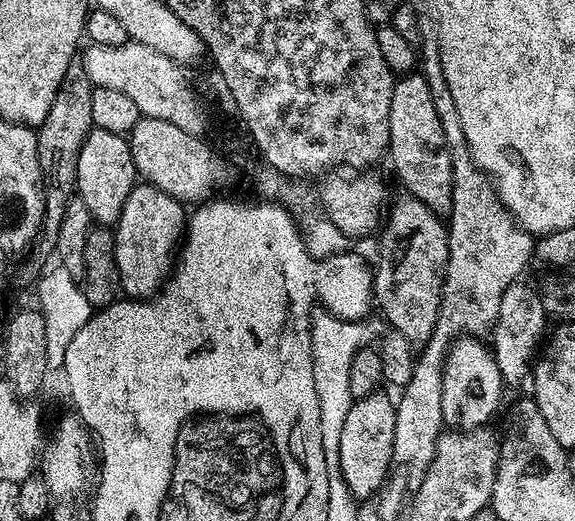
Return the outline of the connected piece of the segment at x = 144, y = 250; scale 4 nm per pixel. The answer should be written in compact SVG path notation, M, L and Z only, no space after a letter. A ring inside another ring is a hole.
M145 182L135 183L118 219L118 233L113 233L112 236L112 251L116 272L120 277L120 288L122 284L123 290L126 291L123 293L134 298L153 297L159 291L158 283L171 275L172 265L176 260L176 249L188 224L188 212L185 210L187 211L183 201L168 195L164 189Z

